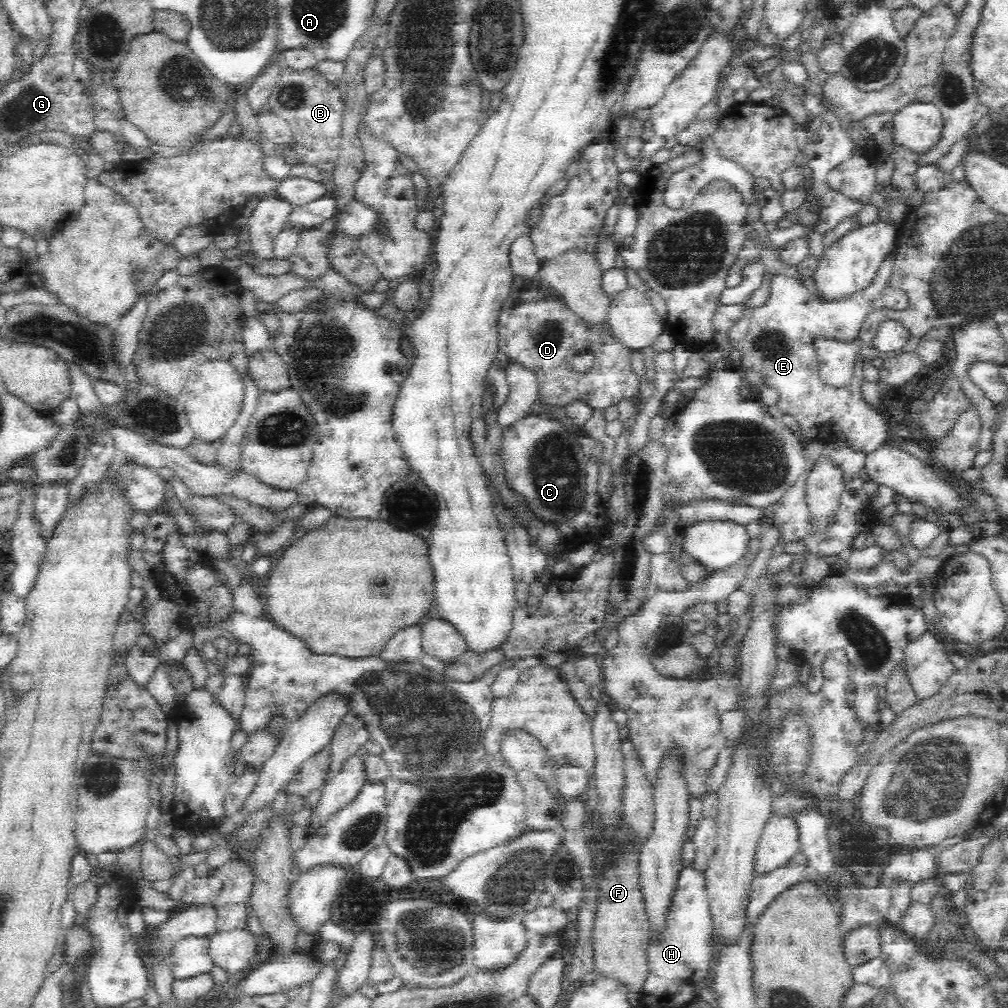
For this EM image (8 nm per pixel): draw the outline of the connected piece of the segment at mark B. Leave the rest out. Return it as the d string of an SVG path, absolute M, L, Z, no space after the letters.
M285 59L282 61L284 63L278 82L268 102L255 113L255 116L270 111L286 120L293 134L291 159L332 172L338 162L342 140L342 116L344 116L345 103L340 95L341 90L325 79L316 68L294 71L287 66Z

